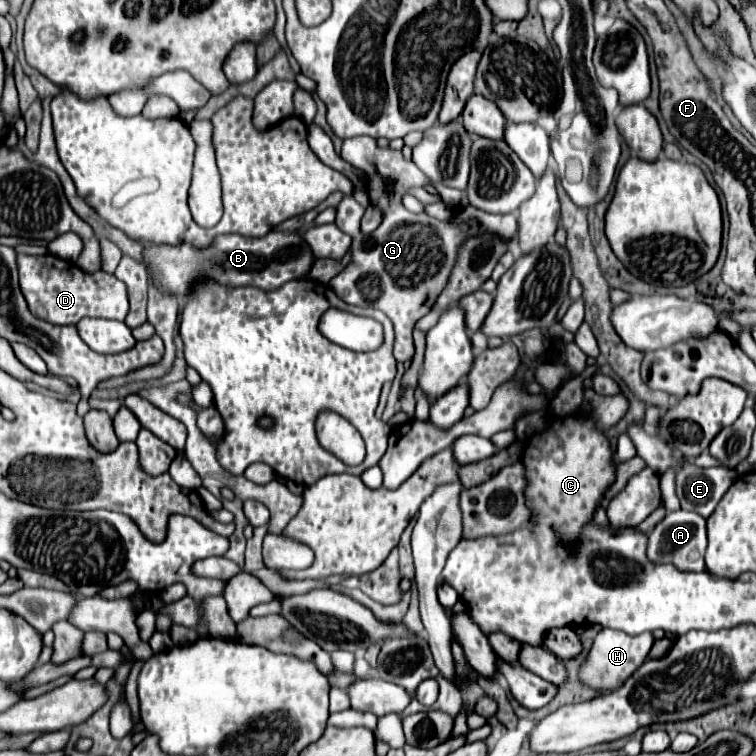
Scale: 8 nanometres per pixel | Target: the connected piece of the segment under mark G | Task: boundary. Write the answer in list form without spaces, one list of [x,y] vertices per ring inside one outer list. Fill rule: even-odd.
[[[351,137],[343,139],[341,157],[367,175],[367,193],[371,205],[377,205],[381,211],[385,211],[385,215],[373,233],[363,237],[359,245],[351,245],[353,259],[343,273],[335,277],[335,293],[349,305],[375,307],[383,311],[395,327],[393,357],[405,363],[411,361],[415,353],[411,337],[413,325],[431,311],[433,301],[443,291],[443,285],[451,273],[451,265],[455,263],[455,249],[459,247],[459,241],[463,241],[467,233],[479,233],[479,229],[489,229],[499,233],[499,237],[513,239],[517,235],[517,217],[515,213],[483,213],[471,205],[455,213],[449,223],[429,215],[411,215],[401,203],[403,195],[413,187],[425,187],[433,183],[419,167],[415,167],[413,161],[405,159],[401,151],[379,147],[371,137]]]

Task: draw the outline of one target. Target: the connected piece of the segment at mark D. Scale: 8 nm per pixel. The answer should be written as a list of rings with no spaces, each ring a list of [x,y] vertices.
[[[17,255],[21,291],[29,303],[29,311],[55,325],[77,325],[83,317],[119,319],[123,321],[129,313],[125,285],[105,271],[85,273],[71,261],[63,261],[55,255]]]

